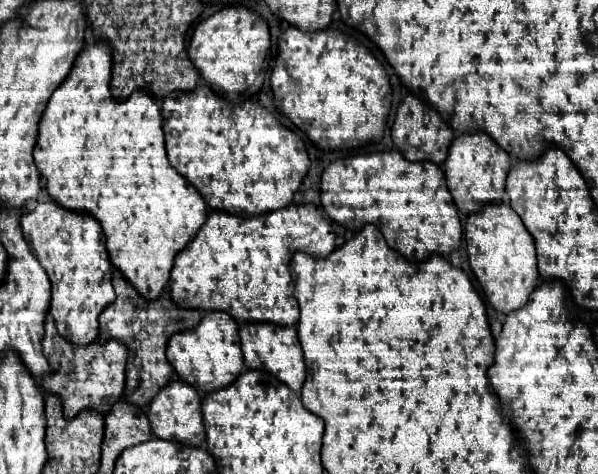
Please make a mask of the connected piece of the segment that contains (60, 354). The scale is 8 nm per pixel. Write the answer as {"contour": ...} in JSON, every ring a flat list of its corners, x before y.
{"contour":[[46,314,44,328,46,334,42,338,42,350,52,368,52,374,44,378,44,388,62,398,64,416,74,418,84,408,92,408,92,410,100,410,100,414,108,414,110,406,124,394,124,378,126,378,124,366,126,366,128,350,124,350,120,342,114,342,114,338,108,340,106,344,100,342,92,342,86,346,72,344,58,334,54,318,50,314]]}

